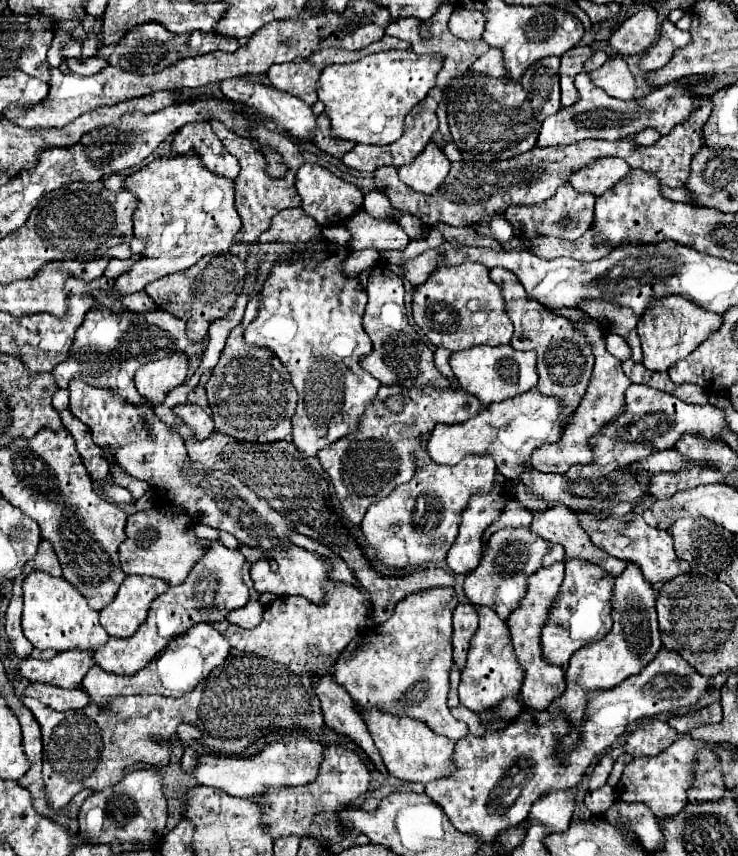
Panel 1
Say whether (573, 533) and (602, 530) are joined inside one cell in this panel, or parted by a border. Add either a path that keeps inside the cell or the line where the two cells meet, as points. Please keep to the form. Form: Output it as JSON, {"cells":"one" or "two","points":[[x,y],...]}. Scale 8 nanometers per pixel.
{"cells":"two","points":[[576,513],[580,525],[584,528],[584,531],[586,531],[594,545],[597,545],[606,553],[618,559],[625,559],[627,561]]}

